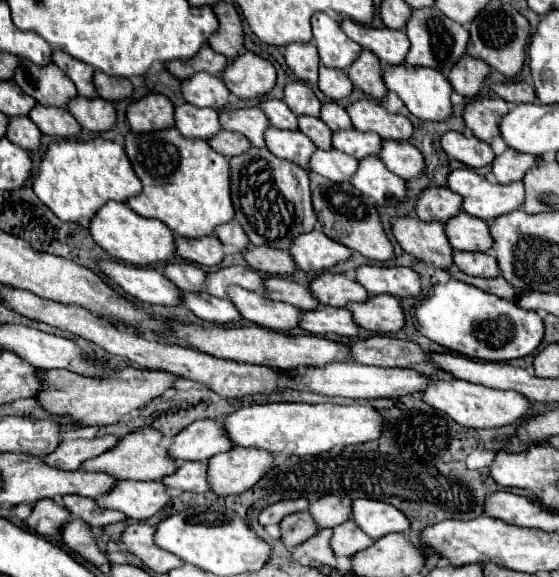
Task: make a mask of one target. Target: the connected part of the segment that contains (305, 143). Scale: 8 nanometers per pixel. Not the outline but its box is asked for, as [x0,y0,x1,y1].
[265,127,317,171]

